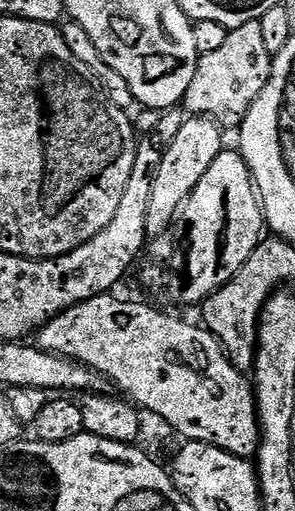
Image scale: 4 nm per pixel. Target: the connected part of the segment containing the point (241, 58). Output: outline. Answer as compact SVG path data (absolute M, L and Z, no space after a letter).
M260 22L232 28L221 48L200 56L196 61L197 68L185 91L184 110L189 115L208 115L225 129L240 128L251 105L255 105L259 93L263 93L263 85L267 85L273 68L273 56L267 53Z

